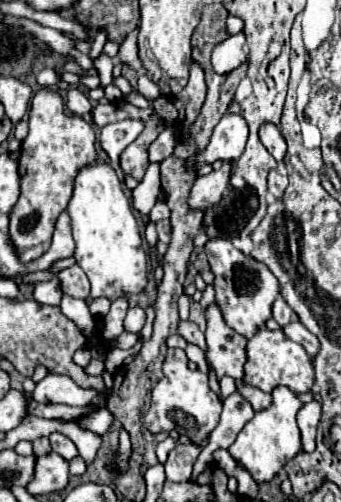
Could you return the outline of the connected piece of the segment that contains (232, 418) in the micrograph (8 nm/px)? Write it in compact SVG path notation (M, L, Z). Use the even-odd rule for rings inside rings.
M234 392L232 396L228 396L224 400L224 410L220 414L220 422L218 426L210 432L210 442L208 446L200 452L198 456L198 462L194 464L194 474L192 474L192 480L212 462L212 452L218 450L218 448L228 448L238 432L244 428L244 424L254 416L254 410L252 406L242 398L238 396L238 392Z

